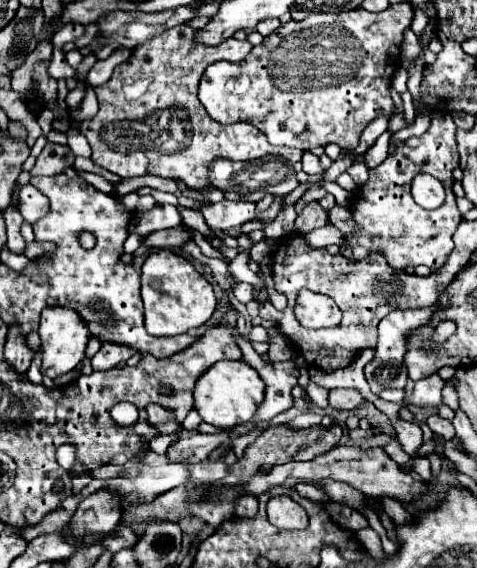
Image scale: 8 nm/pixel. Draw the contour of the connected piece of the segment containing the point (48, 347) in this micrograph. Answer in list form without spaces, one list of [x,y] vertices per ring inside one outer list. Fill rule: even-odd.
[[[62,306],[46,308],[42,312],[38,336],[40,336],[40,346],[42,346],[42,368],[40,368],[40,372],[44,376],[54,380],[54,378],[74,370],[84,360],[84,350],[88,344],[88,330],[74,310],[62,308]]]

